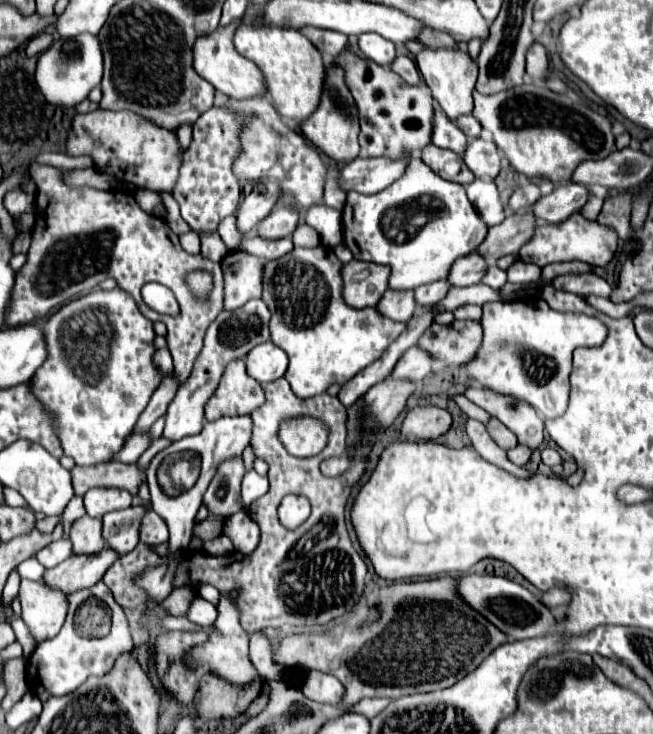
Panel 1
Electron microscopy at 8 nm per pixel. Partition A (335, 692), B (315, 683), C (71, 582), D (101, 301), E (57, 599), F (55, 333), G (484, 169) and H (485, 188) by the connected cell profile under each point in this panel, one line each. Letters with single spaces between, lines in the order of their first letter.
A B
C
D F
E
G
H

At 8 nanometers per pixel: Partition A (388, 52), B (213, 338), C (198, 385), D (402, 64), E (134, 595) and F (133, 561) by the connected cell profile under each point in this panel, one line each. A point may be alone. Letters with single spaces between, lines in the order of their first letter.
A
B C
D
E F

